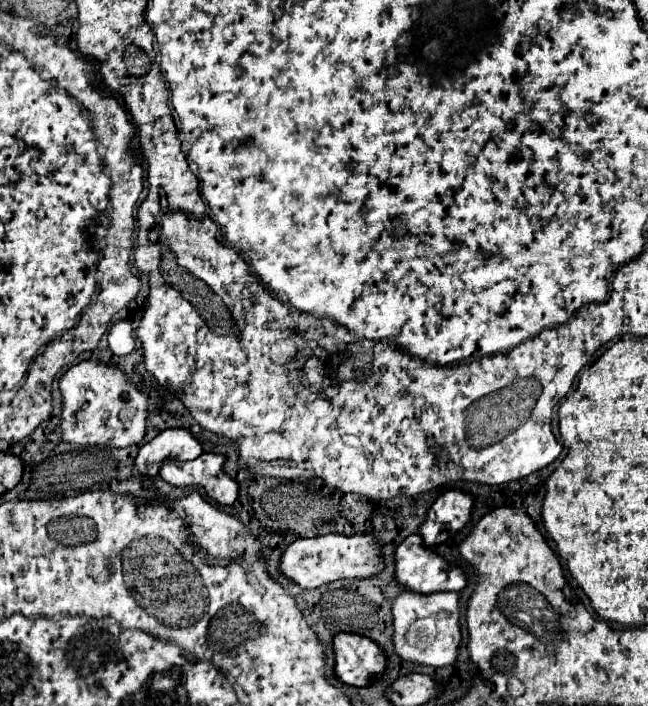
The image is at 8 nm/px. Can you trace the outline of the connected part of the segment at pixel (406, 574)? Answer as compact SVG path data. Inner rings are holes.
M410 535L396 547L394 567L396 567L396 573L394 573L396 583L406 589L412 589L416 593L430 595L430 593L438 593L438 591L460 591L466 585L466 577L462 577L462 571L458 567L452 567L450 563L446 563L442 557L438 557L428 547L424 547L424 543L418 535Z

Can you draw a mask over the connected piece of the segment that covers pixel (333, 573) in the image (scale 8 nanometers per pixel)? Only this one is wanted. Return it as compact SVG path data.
M320 535L314 539L296 539L280 555L280 573L302 589L314 589L336 579L366 579L382 571L380 547L372 535Z

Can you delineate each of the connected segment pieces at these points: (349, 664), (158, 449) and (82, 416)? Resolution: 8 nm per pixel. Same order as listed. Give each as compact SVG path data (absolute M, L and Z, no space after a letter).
M354 633L334 635L334 673L338 681L346 685L364 687L370 683L370 677L380 675L386 665L386 655L382 649L368 637Z
M164 429L152 441L140 447L134 459L134 467L146 477L156 477L162 459L176 457L182 461L190 461L200 457L200 453L202 453L202 445L188 431Z
M82 361L70 367L60 377L58 385L62 393L62 441L72 445L104 445L114 449L124 449L130 445L138 445L142 441L146 433L144 427L148 415L148 399L124 377L120 369L96 361Z

